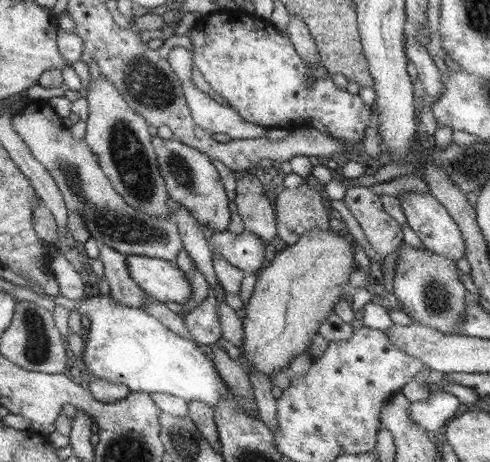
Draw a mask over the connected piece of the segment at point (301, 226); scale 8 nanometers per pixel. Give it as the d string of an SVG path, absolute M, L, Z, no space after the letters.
M306 182L296 189L284 188L278 195L276 210L277 233L287 246L312 230L331 229L329 210L324 207L322 195Z

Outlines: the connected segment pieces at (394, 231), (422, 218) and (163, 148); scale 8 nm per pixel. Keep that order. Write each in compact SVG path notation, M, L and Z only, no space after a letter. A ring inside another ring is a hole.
M346 186L343 201L378 254L394 253L402 245L401 226L383 209L380 197L370 186Z
M400 192L398 199L406 215L407 225L418 235L425 248L458 264L458 260L467 253L467 245L447 207L430 192Z
M157 135L152 142L155 143L160 170L166 180L172 203L180 202L199 225L206 225L216 232L226 231L231 208L228 208L228 198L220 182L220 174L216 172L212 162L206 156L200 156L198 149L186 148L186 145L176 138L162 139Z

